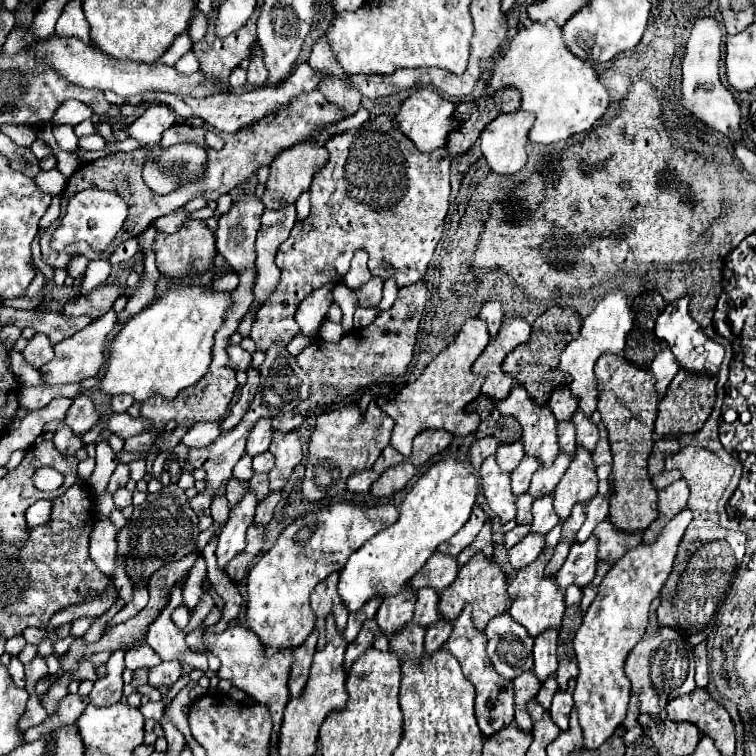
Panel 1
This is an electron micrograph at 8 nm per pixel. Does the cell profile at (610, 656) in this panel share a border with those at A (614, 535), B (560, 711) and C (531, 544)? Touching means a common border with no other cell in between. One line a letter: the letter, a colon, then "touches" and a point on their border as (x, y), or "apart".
A: touches (626, 553)
B: touches (572, 694)
C: apart

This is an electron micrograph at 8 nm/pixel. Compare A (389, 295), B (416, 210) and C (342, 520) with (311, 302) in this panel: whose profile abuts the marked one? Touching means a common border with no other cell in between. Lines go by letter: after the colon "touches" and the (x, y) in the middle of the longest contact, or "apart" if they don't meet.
A: apart
B: touches (303, 300)
C: apart

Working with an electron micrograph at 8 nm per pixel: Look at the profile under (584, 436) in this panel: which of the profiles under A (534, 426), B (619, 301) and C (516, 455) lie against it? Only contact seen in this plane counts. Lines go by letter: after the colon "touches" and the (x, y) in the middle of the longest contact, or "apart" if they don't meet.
A: apart
B: touches (584, 413)
C: apart

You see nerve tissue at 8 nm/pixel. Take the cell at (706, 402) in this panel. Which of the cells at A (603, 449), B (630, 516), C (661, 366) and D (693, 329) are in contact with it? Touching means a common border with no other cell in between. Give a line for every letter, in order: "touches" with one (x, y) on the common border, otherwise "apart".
A: apart
B: touches (656, 418)
C: touches (669, 384)
D: touches (696, 373)

